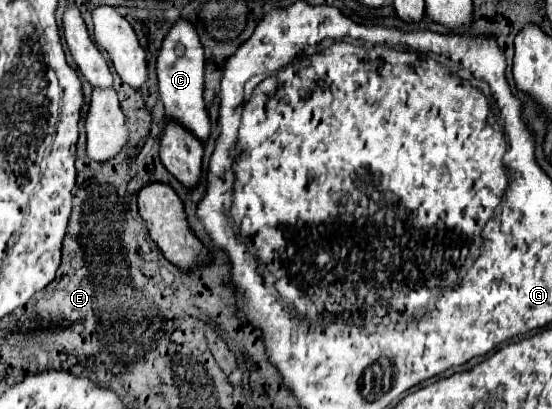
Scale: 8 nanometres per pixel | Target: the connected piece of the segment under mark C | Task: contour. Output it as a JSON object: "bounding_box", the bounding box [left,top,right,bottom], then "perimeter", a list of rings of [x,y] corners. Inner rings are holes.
{"bounding_box":[156,20,212,144],"perimeter":[[[178,20],[170,28],[158,54],[156,72],[158,72],[158,92],[166,108],[166,118],[178,122],[182,128],[192,132],[202,144],[206,144],[210,138],[212,124],[204,102],[204,48],[198,40],[196,28],[190,22]]]}

